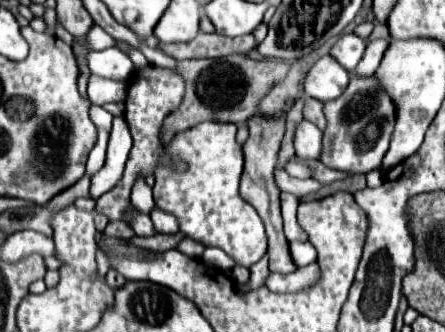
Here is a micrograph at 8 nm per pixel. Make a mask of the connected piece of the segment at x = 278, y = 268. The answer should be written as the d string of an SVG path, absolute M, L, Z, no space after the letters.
M289 100L289 104L285 106L285 112L279 118L265 118L265 116L253 116L249 118L247 126L249 126L249 138L243 144L243 156L245 156L245 166L243 166L243 176L241 176L241 198L247 200L257 214L261 216L265 230L267 230L267 238L269 238L269 270L271 272L279 272L279 274L289 274L293 272L297 266L293 264L291 256L289 256L289 244L283 236L283 218L281 218L281 206L279 206L279 190L273 182L273 170L277 164L277 154L281 148L281 140L285 134L285 116L291 110L293 102Z

